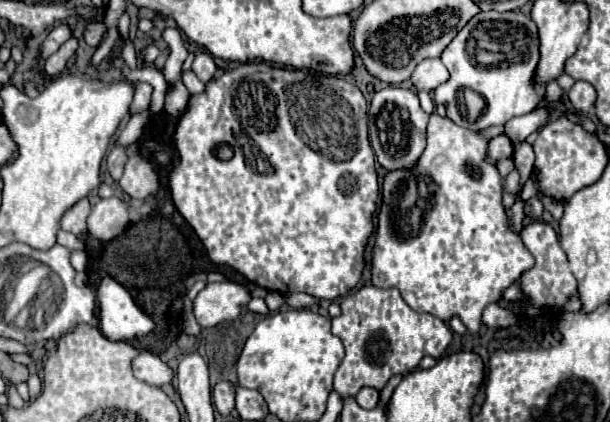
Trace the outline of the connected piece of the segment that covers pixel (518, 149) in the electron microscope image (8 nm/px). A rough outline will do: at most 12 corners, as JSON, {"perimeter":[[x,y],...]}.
{"perimeter":[[528,142],[514,146],[514,164],[522,182],[532,172],[534,150]]}

